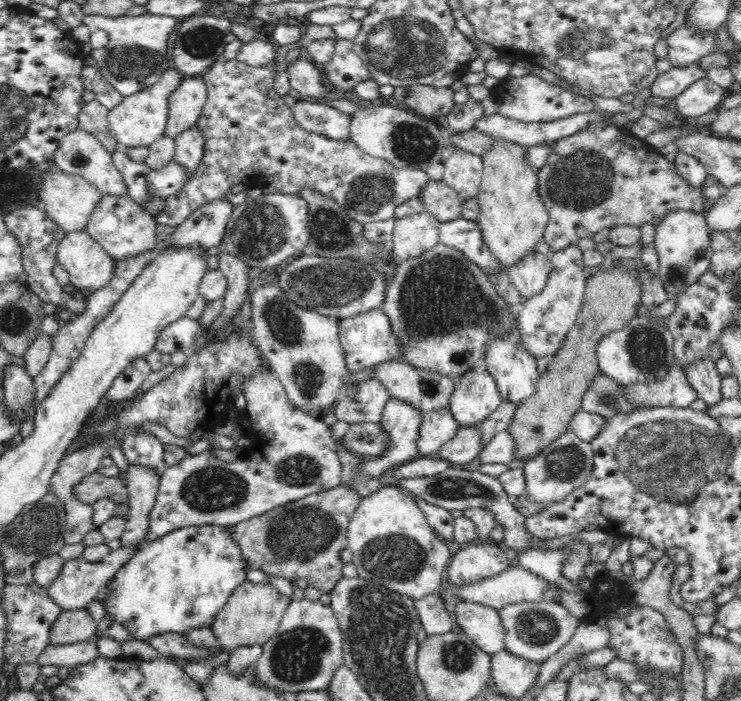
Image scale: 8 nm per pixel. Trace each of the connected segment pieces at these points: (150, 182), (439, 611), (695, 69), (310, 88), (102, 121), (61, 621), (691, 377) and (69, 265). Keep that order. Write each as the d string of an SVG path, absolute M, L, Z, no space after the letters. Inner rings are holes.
M170 162L160 170L151 170L147 176L147 190L153 198L168 198L184 188L188 182L187 168L177 162Z
M440 593L428 594L414 603L427 636L452 632L452 618Z
M699 65L672 67L668 72L660 75L652 84L652 96L674 99L684 93L694 82L707 77L707 72Z
M299 56L287 70L289 70L291 88L301 93L302 97L322 97L329 100L328 95L331 90L322 80L322 76L312 60L307 61Z
M98 99L85 103L79 114L78 128L93 134L111 154L116 149L123 149L123 147L110 133L107 119L108 112L108 108L104 107Z
M88 609L63 610L50 629L49 644L74 644L88 640L96 633L97 623Z
M711 358L692 361L683 370L699 398L702 398L707 405L716 404L722 399L720 391L722 377Z
M86 230L62 238L56 262L69 272L69 282L78 291L94 293L108 286L114 274L114 259Z

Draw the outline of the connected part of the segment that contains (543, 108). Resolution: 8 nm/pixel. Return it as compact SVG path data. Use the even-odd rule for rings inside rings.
M534 75L498 80L496 87L490 89L489 96L498 106L497 113L500 116L529 123L560 120L576 113L594 110L593 102L588 97L554 86Z

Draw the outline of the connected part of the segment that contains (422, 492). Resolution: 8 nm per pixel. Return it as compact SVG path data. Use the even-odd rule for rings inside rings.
M452 466L445 472L436 476L424 476L425 478L406 478L395 482L396 486L404 490L406 494L418 495L424 501L446 510L466 510L467 508L484 507L490 509L496 515L496 526L501 525L505 529L504 541L517 550L532 550L530 539L536 540L526 530L524 517L513 506L512 498L504 491L500 480L480 471L470 471L463 467Z

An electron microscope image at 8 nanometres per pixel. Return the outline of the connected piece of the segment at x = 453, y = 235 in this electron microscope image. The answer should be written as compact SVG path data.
M459 217L457 220L442 223L439 227L439 242L463 252L464 256L478 265L488 278L504 269L488 250L482 229L476 221Z

